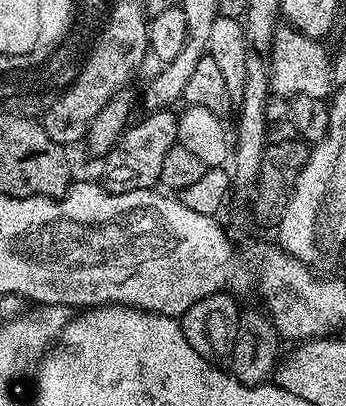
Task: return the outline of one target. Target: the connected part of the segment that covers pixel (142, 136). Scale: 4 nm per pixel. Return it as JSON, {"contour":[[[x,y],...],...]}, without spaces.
{"contour":[[[175,109],[153,110],[143,116],[145,118],[141,122],[133,121],[113,144],[111,150],[103,155],[102,185],[112,194],[153,189],[162,176],[162,163],[166,160],[166,152],[170,152],[170,148],[177,145],[178,114]]]}

